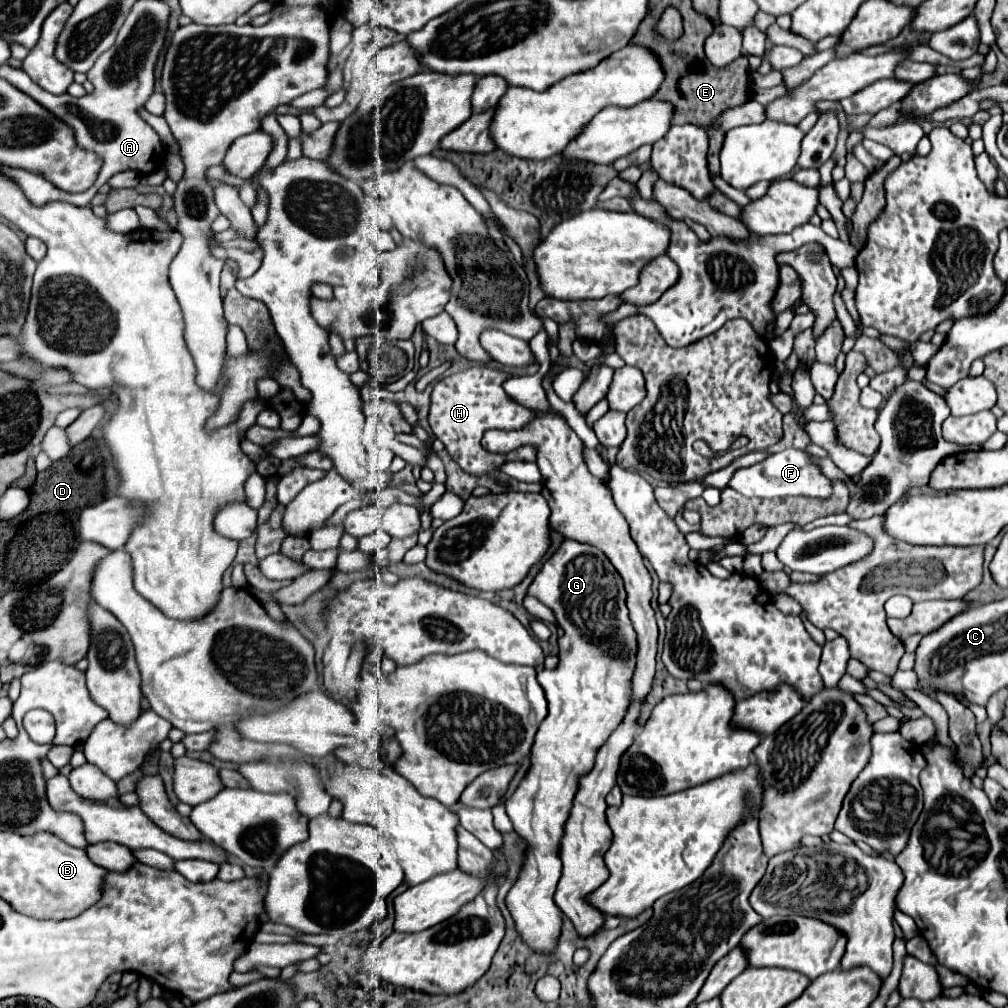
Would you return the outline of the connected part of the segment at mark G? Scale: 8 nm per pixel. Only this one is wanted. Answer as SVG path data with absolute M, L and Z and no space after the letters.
M565 539L555 555L545 561L543 569L537 573L533 583L529 585L531 595L541 599L547 607L557 615L557 623L565 631L559 639L559 663L555 669L547 669L537 673L537 681L545 689L545 697L549 701L549 715L541 723L533 749L531 749L531 765L521 779L515 793L505 801L507 815L513 823L515 833L527 841L524 865L519 871L517 881L509 889L505 897L505 905L513 915L515 929L523 943L535 953L553 953L563 927L563 911L555 907L553 893L561 875L561 859L559 859L559 841L563 837L563 825L571 811L573 795L577 791L577 777L587 773L593 767L595 751L605 743L607 735L619 725L623 719L625 707L629 707L629 679L635 667L635 651L637 639L629 621L629 609L625 605L625 587L623 581L613 567L613 563L593 545L585 545L579 541Z

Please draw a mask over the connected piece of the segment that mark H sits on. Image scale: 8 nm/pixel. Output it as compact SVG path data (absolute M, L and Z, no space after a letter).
M469 367L461 373L443 377L431 391L429 425L437 439L443 441L449 457L469 475L481 477L497 473L509 461L535 461L535 449L529 445L505 455L493 455L481 447L481 437L487 429L521 429L531 419L531 413L523 405L513 403L503 391L501 383L505 379L507 375L495 369Z

